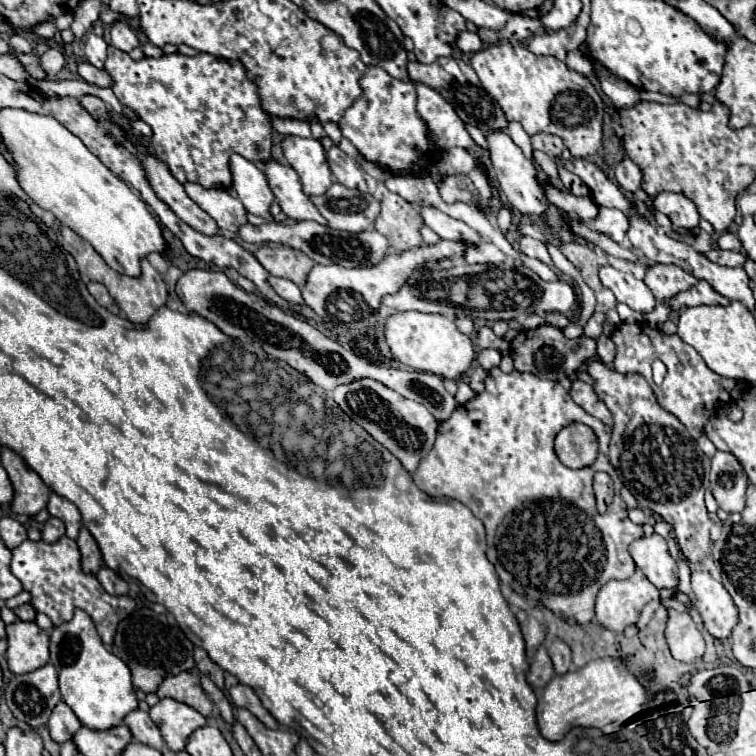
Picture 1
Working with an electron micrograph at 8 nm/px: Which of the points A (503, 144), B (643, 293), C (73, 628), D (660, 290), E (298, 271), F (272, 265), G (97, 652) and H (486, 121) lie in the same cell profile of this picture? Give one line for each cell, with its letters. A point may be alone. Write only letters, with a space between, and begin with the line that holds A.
A
B
C G
D
E F
H

